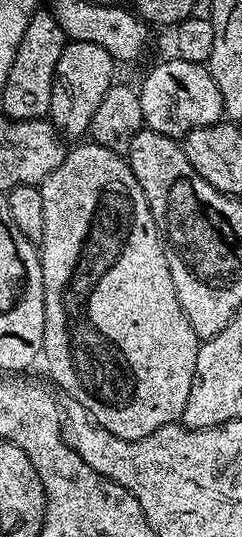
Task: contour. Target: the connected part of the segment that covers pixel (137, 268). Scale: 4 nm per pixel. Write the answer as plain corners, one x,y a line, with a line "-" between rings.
88,140
76,144
72,151
61,162
53,165
49,174
44,175
39,183
42,196
42,236
38,243
40,263
42,264
42,280
44,281
44,349
42,362
48,365
48,374
65,390
68,398
78,400
106,432
114,432
122,440
142,440
142,436
150,436
150,432
158,432
158,428
173,425
182,416
186,408
186,400
190,396
190,384
194,380
194,368
198,364
198,352
201,339
197,338
194,328
190,328
190,320
182,312
178,304
178,296
174,288
174,280
168,267
168,252
162,230
154,220
148,207
146,196
128,167
127,161
110,148
99,146

